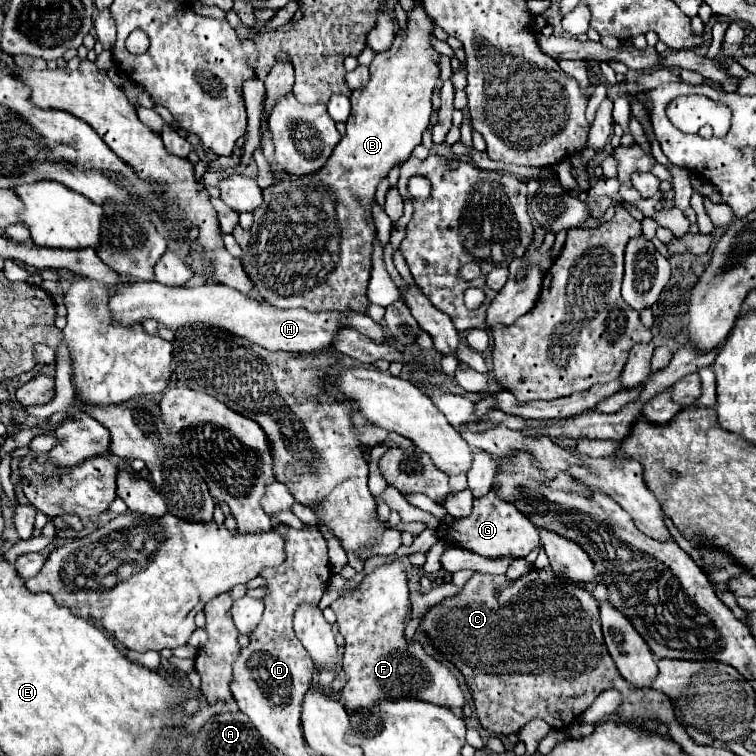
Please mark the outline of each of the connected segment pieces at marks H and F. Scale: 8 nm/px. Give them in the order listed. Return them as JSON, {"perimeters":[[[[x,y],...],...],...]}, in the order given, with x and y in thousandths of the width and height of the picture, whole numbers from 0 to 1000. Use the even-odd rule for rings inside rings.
{"perimeters":[[[[161,372],[146,380],[143,409],[148,417],[148,427],[159,433],[188,430],[196,422],[204,422],[220,430],[225,438],[235,438],[238,433],[283,433],[294,438],[304,438],[312,446],[320,446],[331,454],[339,454],[357,464],[381,464],[381,467],[426,467],[442,459],[442,448],[458,433],[471,435],[487,448],[508,448],[511,440],[505,430],[495,427],[487,417],[471,411],[423,411],[410,414],[402,406],[394,409],[368,409],[347,396],[333,390],[323,390],[310,380],[299,380],[294,374],[270,374],[265,380],[220,380],[209,372]]],[[[532,742],[495,753],[481,763],[466,790],[444,792],[437,803],[444,811],[444,824],[458,845],[452,885],[460,893],[460,901],[450,925],[463,943],[526,925],[556,925],[595,938],[614,933],[611,911],[598,888],[585,874],[566,866],[558,851],[537,845],[542,792],[537,747]]]]}

